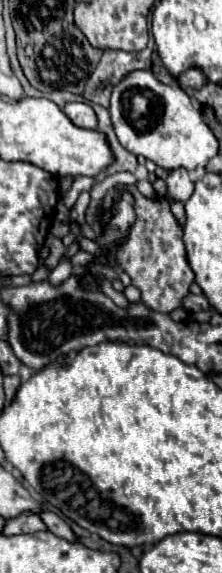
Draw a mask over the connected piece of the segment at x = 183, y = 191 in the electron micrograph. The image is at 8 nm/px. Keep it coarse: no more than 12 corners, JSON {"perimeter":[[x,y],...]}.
{"perimeter":[[184,167],[166,177],[168,199],[186,201],[194,183]]}

